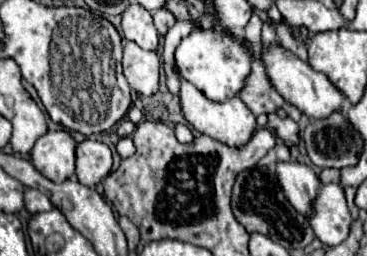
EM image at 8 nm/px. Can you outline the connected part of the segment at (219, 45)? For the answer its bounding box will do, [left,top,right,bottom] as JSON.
[175,31,251,101]

